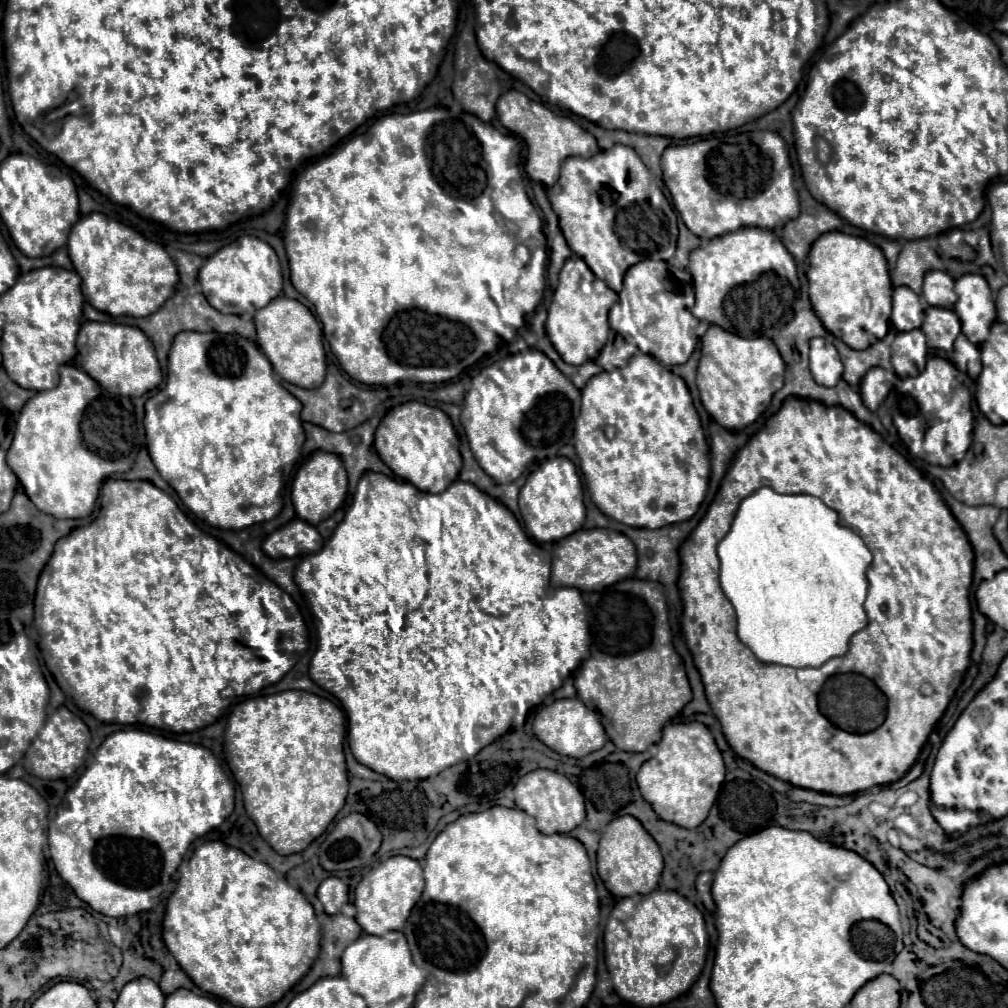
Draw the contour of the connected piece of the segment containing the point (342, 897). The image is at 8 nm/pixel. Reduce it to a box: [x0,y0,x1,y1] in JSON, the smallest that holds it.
[317,876,349,914]

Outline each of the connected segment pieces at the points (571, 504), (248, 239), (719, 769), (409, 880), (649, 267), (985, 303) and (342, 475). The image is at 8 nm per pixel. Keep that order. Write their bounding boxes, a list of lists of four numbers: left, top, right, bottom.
[[519,456,585,542],[199,236,281,314],[637,722,725,828],[355,856,423,936],[608,260,699,366],[955,274,997,346],[291,452,347,526]]

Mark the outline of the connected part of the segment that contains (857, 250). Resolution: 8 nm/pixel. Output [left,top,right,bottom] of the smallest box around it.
[806,232,892,350]

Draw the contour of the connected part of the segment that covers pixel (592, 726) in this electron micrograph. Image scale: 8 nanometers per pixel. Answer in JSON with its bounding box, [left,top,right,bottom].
[533,698,607,758]

